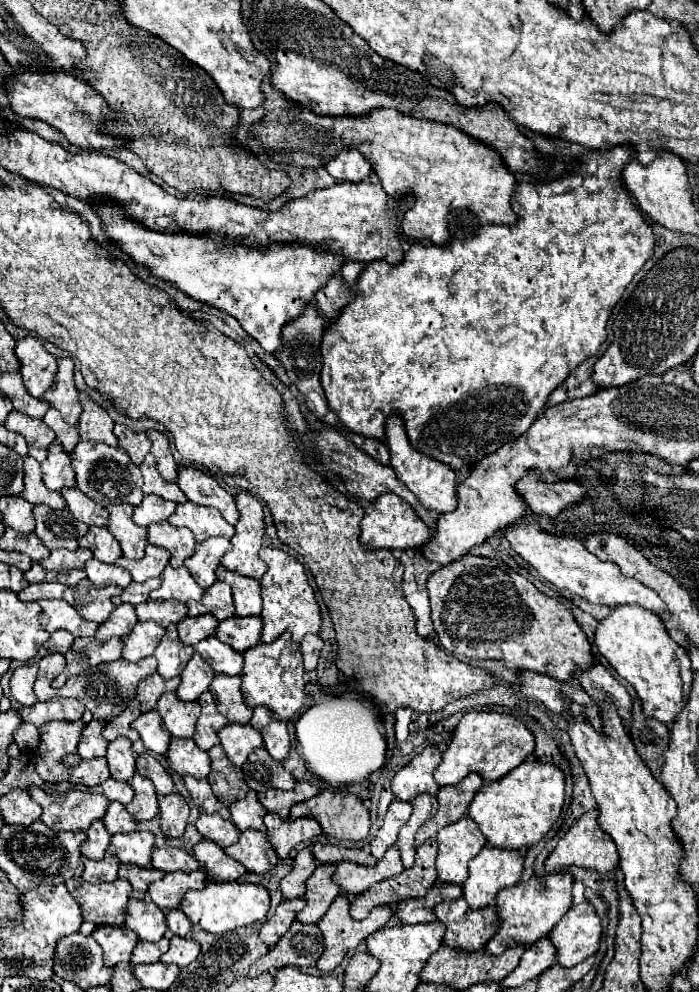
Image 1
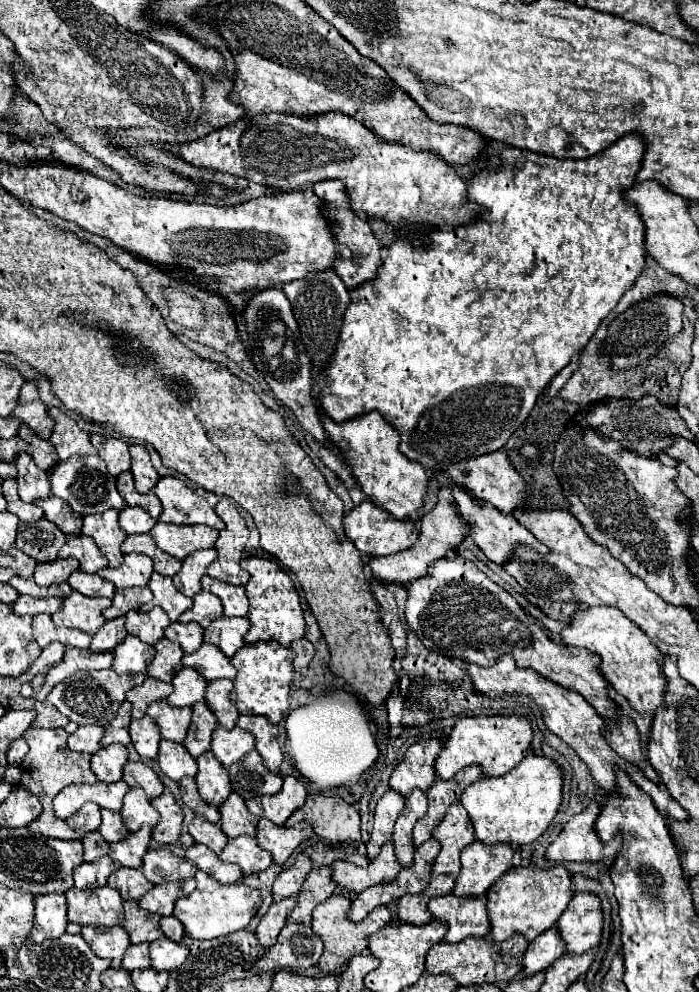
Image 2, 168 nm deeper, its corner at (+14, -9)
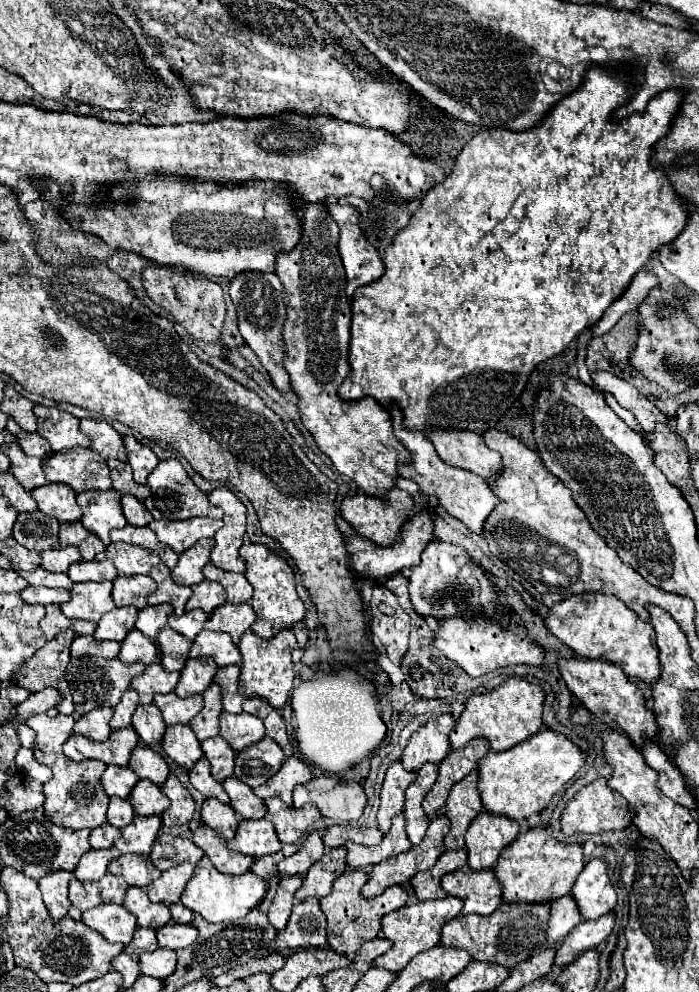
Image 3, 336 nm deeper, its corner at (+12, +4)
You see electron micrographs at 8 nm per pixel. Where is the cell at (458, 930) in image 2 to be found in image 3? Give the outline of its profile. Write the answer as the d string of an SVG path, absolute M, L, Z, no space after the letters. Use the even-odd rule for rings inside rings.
M456 870L444 874L442 888L448 896L456 896L464 902L462 916L490 916L502 904L502 886L492 870Z

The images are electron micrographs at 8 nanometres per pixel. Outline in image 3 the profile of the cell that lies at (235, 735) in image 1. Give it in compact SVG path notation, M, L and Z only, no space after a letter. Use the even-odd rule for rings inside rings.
M240 712L240 714L220 714L220 736L238 752L246 746L264 738L264 724L258 716Z

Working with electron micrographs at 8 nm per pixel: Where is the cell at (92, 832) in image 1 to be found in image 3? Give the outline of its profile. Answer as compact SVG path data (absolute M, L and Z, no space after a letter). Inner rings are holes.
M104 824L104 826L98 826L90 832L90 846L100 850L100 848L110 848L114 844L114 840L120 838L120 830L114 828L112 824Z

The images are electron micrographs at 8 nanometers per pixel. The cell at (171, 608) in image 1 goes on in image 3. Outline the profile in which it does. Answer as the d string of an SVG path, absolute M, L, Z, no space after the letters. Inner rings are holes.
M158 604L158 606L146 606L138 612L138 618L136 618L136 628L150 636L150 638L156 638L156 634L166 626L166 618L168 614L172 612L172 606L168 604Z

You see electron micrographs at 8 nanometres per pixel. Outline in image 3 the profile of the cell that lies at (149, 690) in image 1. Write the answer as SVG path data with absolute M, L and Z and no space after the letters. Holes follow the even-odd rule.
M150 664L144 674L132 680L132 688L140 696L140 704L152 704L152 696L156 692L172 692L178 682L178 672L168 672L160 664Z

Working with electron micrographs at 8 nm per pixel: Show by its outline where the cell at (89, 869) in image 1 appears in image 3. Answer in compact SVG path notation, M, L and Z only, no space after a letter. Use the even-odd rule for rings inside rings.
M110 846L106 850L90 850L84 854L74 870L74 876L78 880L100 880L106 874L106 866L110 860L118 858L122 852L116 846Z

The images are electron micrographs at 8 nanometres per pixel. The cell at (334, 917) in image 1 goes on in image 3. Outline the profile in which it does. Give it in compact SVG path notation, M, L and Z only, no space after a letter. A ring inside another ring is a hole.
M346 870L332 884L332 892L328 896L320 898L320 908L322 908L322 912L326 914L326 920L328 920L328 946L334 952L354 956L364 942L374 940L378 936L382 916L402 908L408 902L408 894L402 886L390 886L380 896L376 896L372 900L366 900L366 898L360 896L360 888L364 884L366 884L366 872Z

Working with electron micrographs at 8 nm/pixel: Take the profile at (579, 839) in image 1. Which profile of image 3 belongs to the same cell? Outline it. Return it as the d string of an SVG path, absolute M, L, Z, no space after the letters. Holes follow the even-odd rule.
M598 778L596 782L584 786L564 808L560 824L562 824L562 834L566 838L574 834L602 834L610 830L626 830L632 822L632 812L628 808L628 802L622 794L616 790L608 788L606 778Z

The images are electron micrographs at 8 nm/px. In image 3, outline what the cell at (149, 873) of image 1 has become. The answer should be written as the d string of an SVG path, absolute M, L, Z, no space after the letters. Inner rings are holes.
M122 854L108 864L108 872L114 876L122 876L130 886L140 888L146 888L160 876L160 870L152 864L152 860L140 854Z

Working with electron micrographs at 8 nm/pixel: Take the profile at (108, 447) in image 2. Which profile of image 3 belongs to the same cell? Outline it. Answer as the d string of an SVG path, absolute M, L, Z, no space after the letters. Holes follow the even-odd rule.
M84 418L80 420L80 430L92 438L92 448L96 448L104 460L118 458L126 462L128 454L124 450L124 436L116 432L108 422Z

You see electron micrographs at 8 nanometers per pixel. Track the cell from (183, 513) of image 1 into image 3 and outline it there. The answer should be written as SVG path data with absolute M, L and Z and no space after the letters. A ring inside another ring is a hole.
M188 518L188 520L152 520L150 528L156 532L158 540L170 546L176 554L182 554L194 546L200 538L212 538L222 526L222 520L212 518Z

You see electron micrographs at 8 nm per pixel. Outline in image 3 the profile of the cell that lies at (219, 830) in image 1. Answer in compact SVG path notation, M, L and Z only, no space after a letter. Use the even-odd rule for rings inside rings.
M206 798L200 810L200 820L204 826L216 830L220 838L230 840L232 834L236 832L236 826L240 818L236 818L236 812L232 810L230 804L220 804L216 798Z

